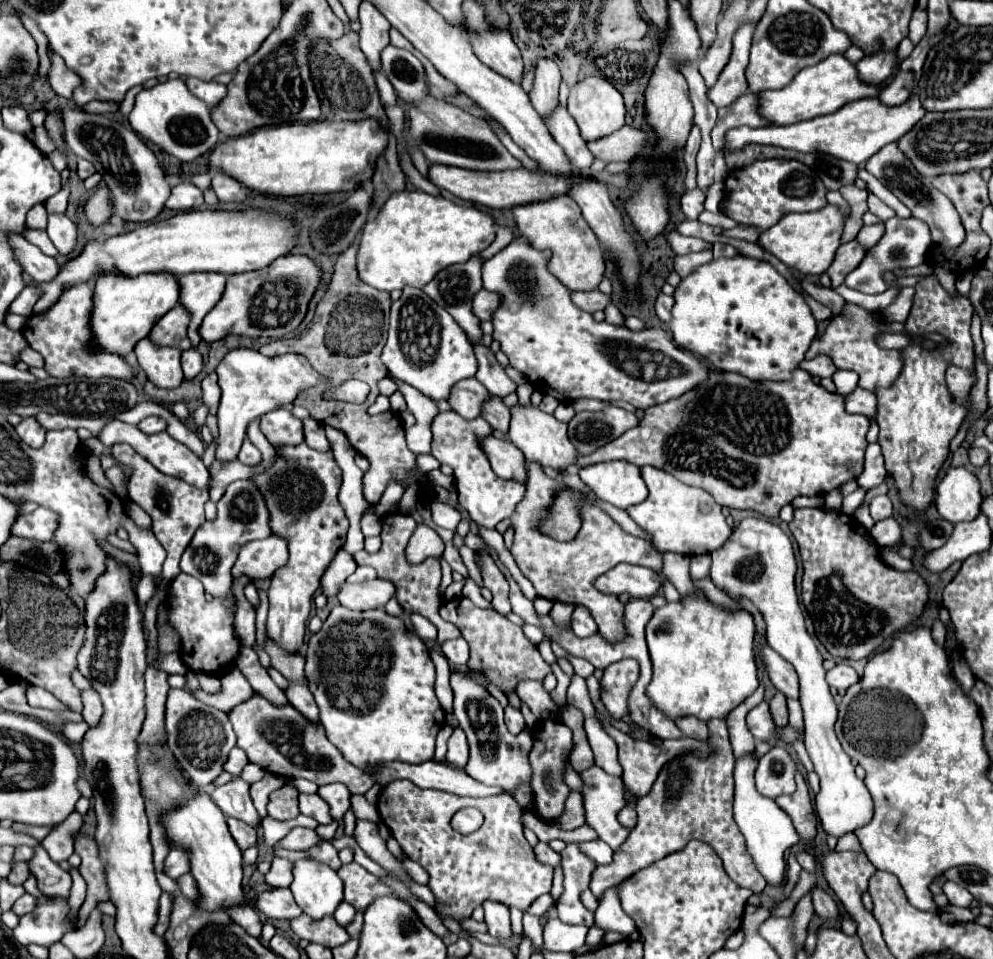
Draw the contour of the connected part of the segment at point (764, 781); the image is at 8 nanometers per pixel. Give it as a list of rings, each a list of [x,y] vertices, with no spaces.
[[[774,745],[758,763],[756,789],[766,797],[790,795],[796,791],[794,783],[796,763],[782,745]]]

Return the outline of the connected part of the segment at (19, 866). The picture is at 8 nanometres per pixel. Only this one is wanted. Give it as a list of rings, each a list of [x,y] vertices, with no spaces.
[[[14,861],[14,863],[12,863],[12,871],[10,871],[10,875],[8,875],[8,881],[22,885],[22,883],[26,881],[26,875],[28,875],[28,863],[24,863],[24,861]]]

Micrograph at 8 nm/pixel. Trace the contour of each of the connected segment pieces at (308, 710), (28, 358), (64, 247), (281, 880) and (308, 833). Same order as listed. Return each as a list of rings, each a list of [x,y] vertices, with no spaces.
[[[288,681],[286,697],[288,697],[290,705],[294,705],[294,707],[298,707],[298,711],[302,711],[302,715],[306,715],[308,719],[316,719],[318,721],[318,707],[316,707],[314,697],[310,695],[306,683]]]
[[[26,347],[26,349],[20,353],[20,357],[22,357],[22,361],[24,361],[26,365],[30,365],[30,367],[42,367],[42,365],[44,365],[42,357],[40,357],[34,349],[30,349],[30,347]]]
[[[64,213],[48,215],[46,231],[48,231],[50,241],[56,245],[56,249],[62,255],[66,255],[66,253],[70,253],[74,249],[74,243],[76,243],[76,225]]]
[[[274,859],[270,871],[265,875],[265,882],[270,887],[288,887],[290,885],[290,861],[288,859]]]
[[[294,827],[278,845],[284,849],[294,849],[294,851],[308,851],[310,847],[316,847],[324,839],[314,831],[306,827]]]

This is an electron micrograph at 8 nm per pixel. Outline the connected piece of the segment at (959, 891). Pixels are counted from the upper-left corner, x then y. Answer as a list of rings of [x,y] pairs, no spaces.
[[[944,883],[944,893],[946,893],[946,897],[948,897],[948,901],[952,903],[952,905],[956,905],[956,907],[970,907],[970,903],[972,903],[972,895],[964,889],[964,887],[958,887],[956,883]]]

